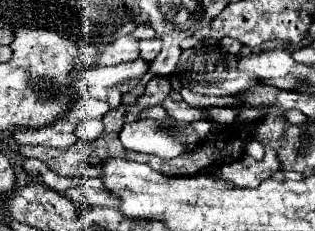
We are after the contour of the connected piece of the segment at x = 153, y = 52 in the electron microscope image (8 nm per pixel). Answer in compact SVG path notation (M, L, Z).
M147 39L139 43L139 55L145 61L153 61L159 55L159 47L161 47L161 39Z

